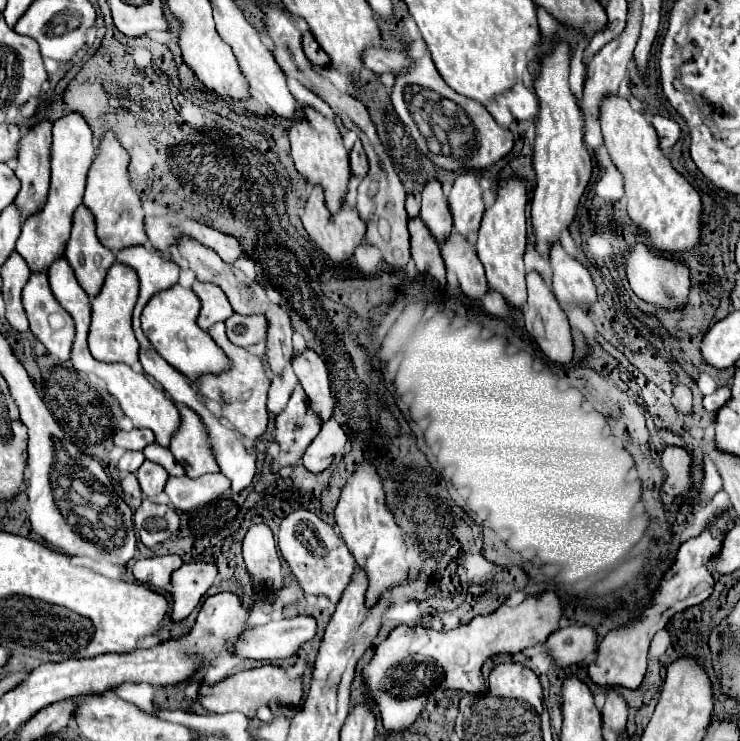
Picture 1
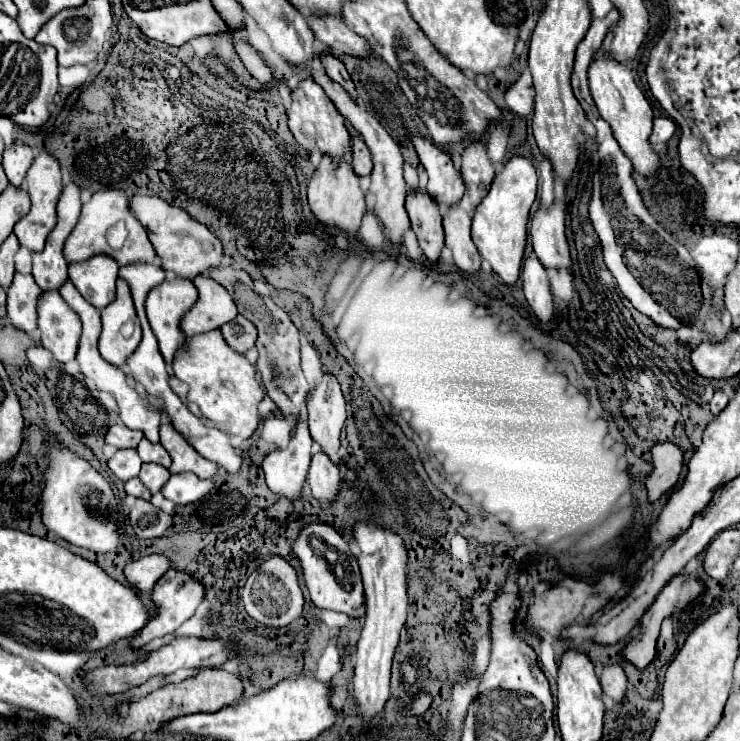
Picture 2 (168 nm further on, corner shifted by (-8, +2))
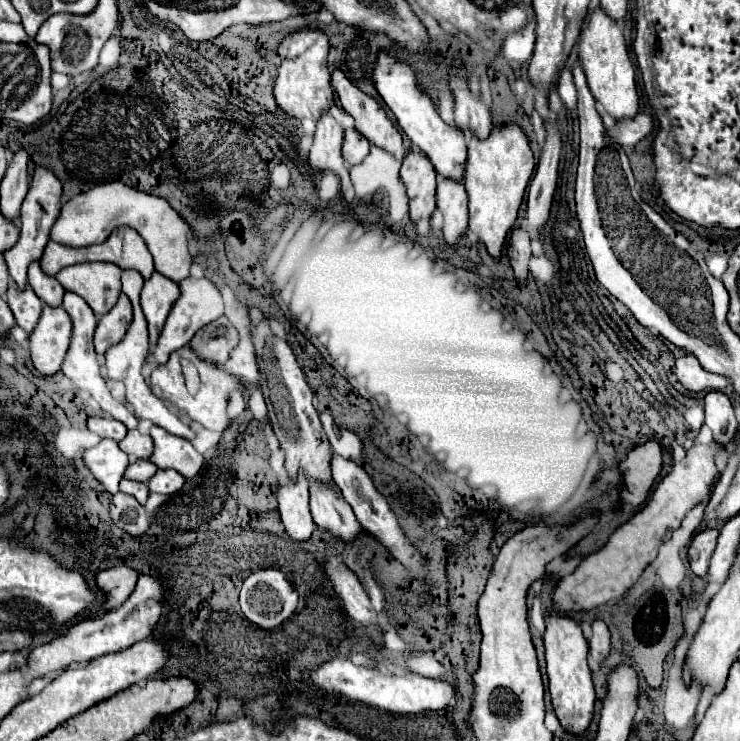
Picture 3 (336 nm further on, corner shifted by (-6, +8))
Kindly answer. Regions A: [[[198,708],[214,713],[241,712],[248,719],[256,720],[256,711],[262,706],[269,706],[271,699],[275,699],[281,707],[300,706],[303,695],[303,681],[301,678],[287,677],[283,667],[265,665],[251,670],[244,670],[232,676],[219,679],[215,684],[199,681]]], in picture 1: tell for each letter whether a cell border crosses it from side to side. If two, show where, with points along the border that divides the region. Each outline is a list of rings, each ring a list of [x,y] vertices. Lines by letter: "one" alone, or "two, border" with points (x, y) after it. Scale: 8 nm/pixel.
A: one

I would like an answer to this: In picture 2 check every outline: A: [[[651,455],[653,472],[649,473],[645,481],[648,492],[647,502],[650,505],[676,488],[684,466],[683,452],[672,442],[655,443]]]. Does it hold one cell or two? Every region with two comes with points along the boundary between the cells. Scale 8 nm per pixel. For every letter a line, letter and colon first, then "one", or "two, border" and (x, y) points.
A: one

